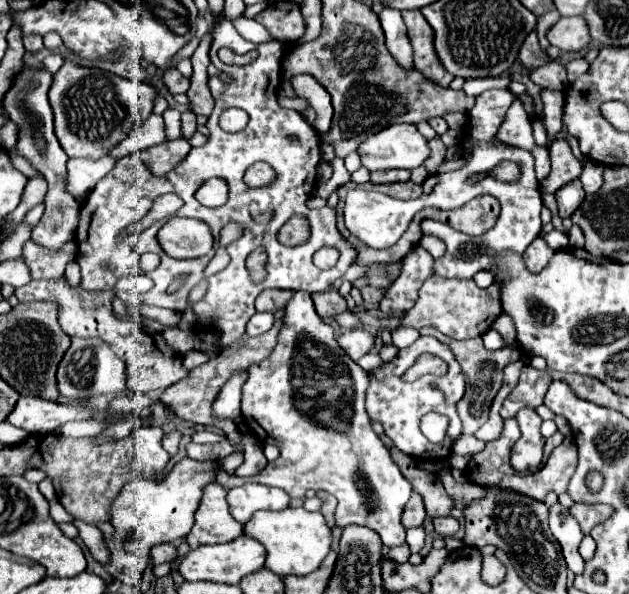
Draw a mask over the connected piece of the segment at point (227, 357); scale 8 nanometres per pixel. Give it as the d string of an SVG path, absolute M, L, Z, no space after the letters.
M276 319L273 327L258 337L250 337L244 333L244 337L240 337L238 343L230 345L228 349L222 349L210 363L202 365L202 367L196 367L190 371L190 375L178 383L174 383L172 387L168 387L160 401L164 405L168 405L178 417L186 419L186 421L192 421L192 423L198 423L198 425L206 425L206 427L218 427L224 431L226 439L234 445L234 453L224 457L222 461L222 467L226 473L234 473L234 469L242 463L242 457L244 457L244 449L240 445L240 431L236 427L234 421L216 421L216 417L212 417L212 401L216 401L216 393L220 393L224 381L228 381L228 377L232 377L232 373L238 373L240 369L248 369L250 365L254 363L260 363L262 359L266 359L270 355L270 351L274 349L276 345L277 335L282 327L282 319Z

